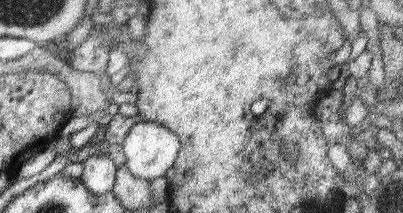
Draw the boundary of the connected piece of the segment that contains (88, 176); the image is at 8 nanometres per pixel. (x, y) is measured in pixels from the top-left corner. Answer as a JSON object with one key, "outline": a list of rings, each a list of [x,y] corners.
{"outline":[[[107,154],[90,156],[82,162],[82,184],[96,196],[112,193],[116,184],[117,165]]]}

